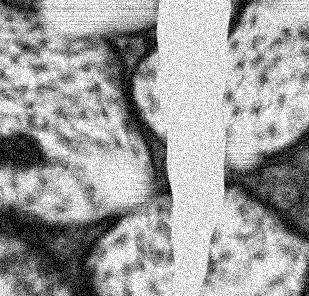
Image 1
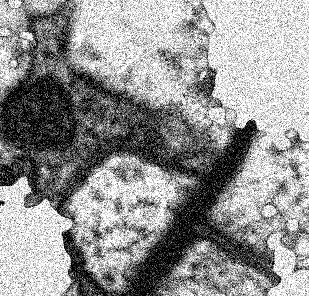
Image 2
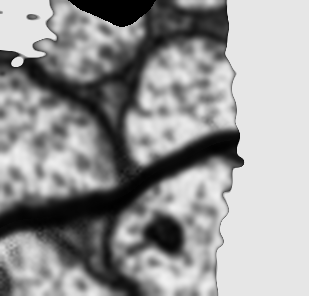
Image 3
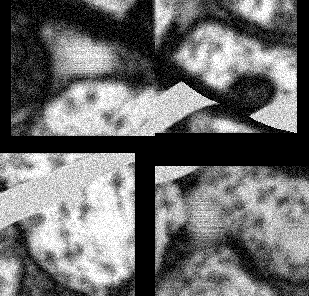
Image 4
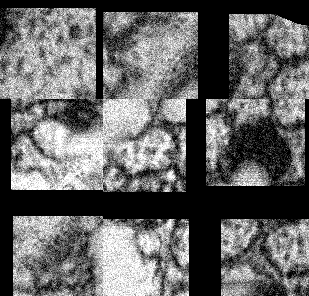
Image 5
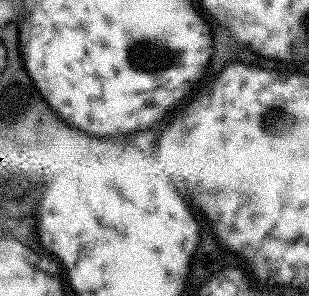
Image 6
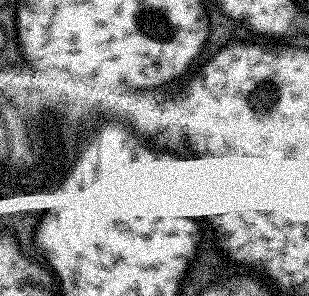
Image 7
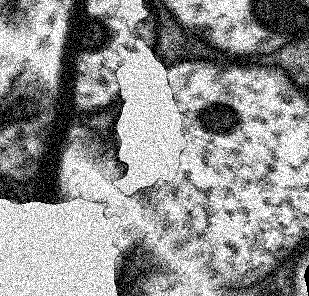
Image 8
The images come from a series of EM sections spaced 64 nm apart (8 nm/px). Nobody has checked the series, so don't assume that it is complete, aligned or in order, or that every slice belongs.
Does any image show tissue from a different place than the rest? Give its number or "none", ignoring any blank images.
5

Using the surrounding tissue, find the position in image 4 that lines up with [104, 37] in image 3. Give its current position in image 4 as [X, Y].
[189, 292]

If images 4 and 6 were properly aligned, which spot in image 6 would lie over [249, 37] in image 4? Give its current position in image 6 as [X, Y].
[270, 68]

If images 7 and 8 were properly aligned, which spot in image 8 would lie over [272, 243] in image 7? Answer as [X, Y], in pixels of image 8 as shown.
[196, 216]

